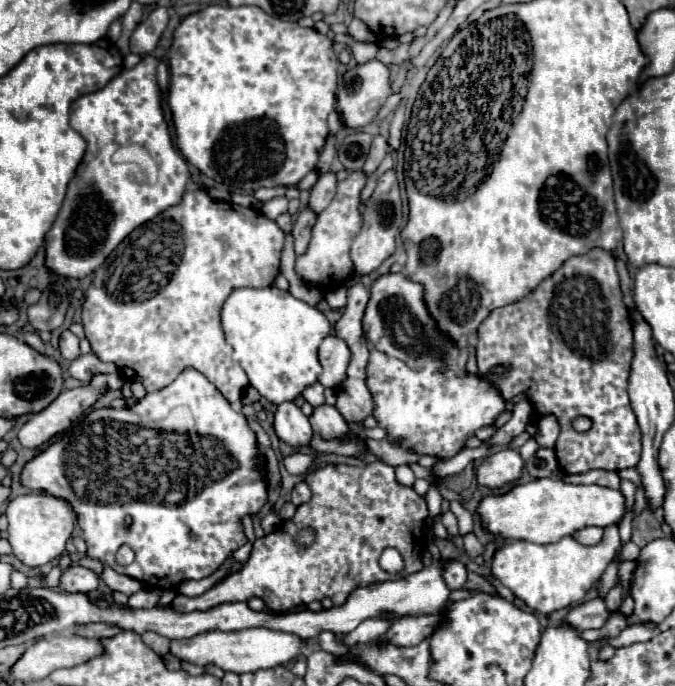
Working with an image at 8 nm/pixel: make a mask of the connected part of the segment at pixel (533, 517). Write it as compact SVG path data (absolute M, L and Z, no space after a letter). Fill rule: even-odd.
M540 478L518 484L506 494L484 496L478 504L478 514L486 532L502 540L528 540L536 544L558 542L564 536L584 526L610 526L620 522L624 514L624 496L620 490L604 486L576 486L558 478Z

